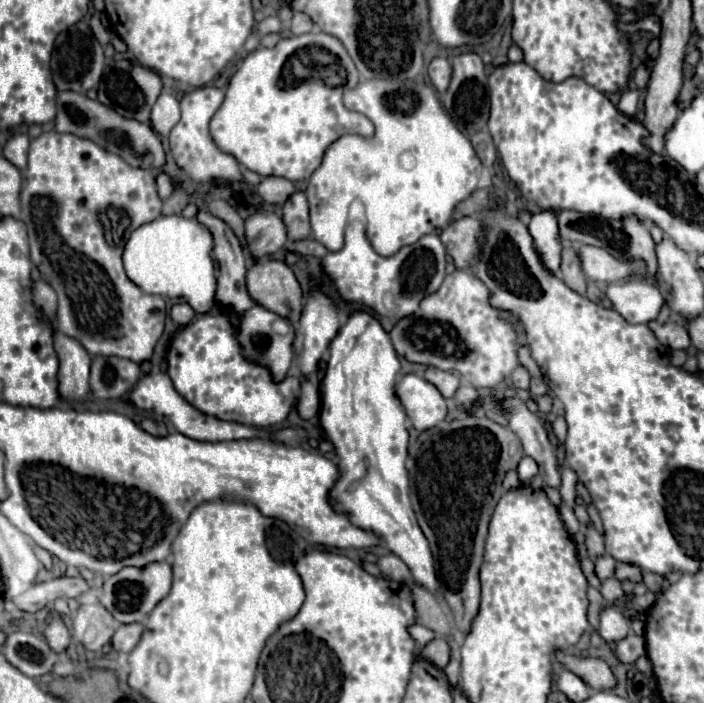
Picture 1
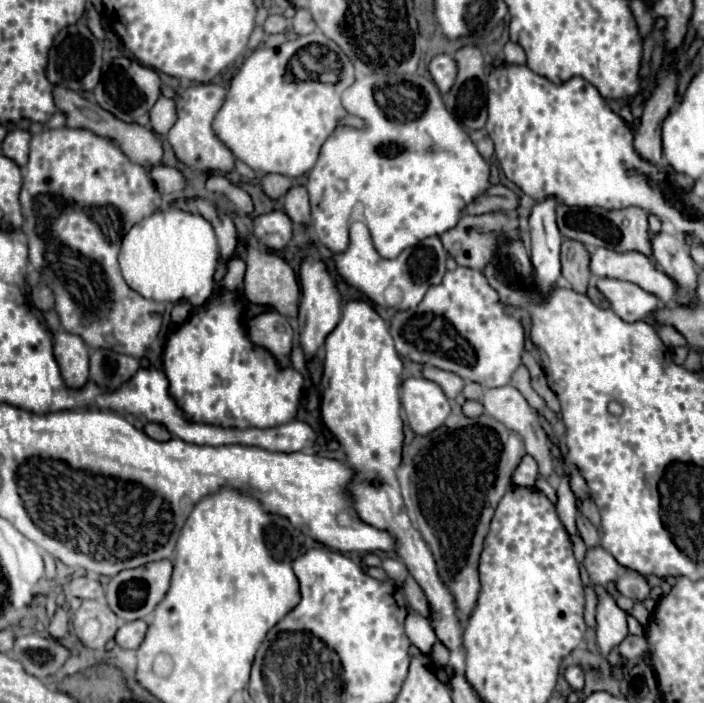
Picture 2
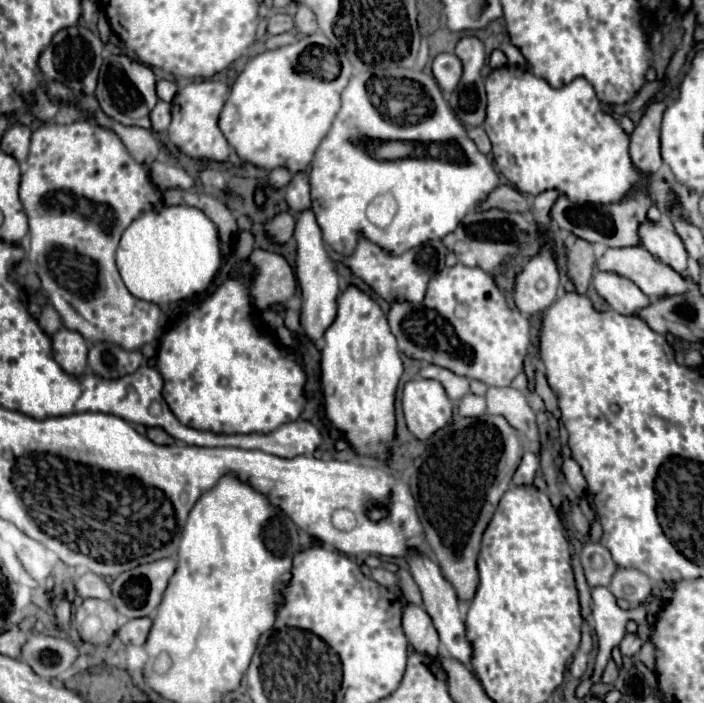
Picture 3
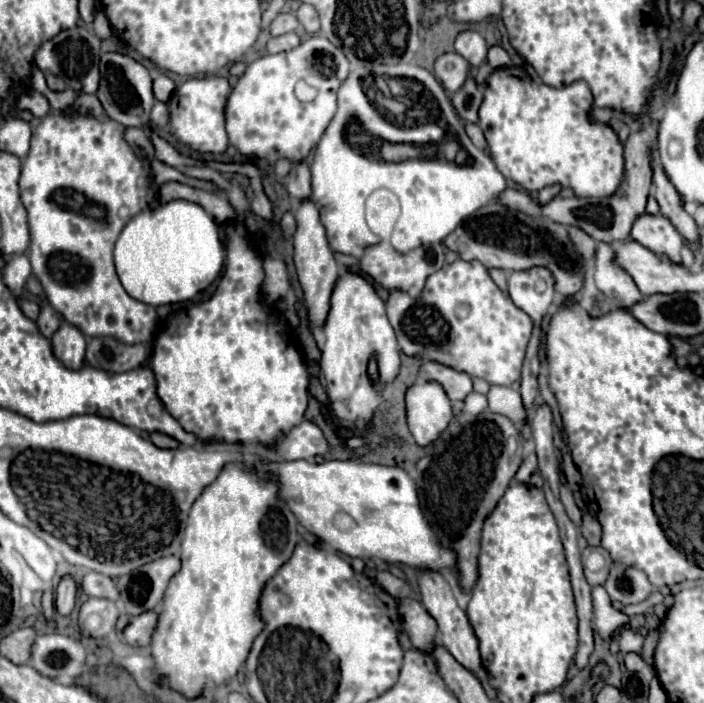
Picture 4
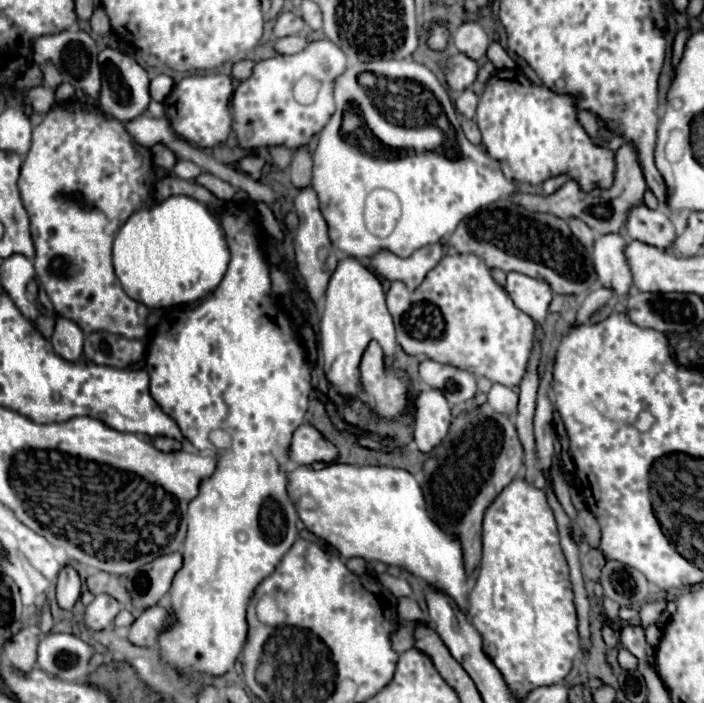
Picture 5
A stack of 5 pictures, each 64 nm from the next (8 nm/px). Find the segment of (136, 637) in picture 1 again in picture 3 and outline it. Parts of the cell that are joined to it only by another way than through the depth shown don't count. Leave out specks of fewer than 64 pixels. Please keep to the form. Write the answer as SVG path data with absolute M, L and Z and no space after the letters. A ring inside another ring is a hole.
M142 616L142 618L136 618L136 620L128 620L118 630L118 638L124 644L144 646L146 644L146 638L148 638L148 632L150 632L150 626L152 626L152 618L148 618L148 616Z

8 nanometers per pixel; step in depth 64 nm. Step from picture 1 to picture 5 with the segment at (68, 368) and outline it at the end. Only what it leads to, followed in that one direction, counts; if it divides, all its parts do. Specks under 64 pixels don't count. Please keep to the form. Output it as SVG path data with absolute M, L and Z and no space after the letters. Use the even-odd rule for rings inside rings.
M56 316L56 326L52 334L52 346L68 362L76 362L82 356L82 330L64 316Z

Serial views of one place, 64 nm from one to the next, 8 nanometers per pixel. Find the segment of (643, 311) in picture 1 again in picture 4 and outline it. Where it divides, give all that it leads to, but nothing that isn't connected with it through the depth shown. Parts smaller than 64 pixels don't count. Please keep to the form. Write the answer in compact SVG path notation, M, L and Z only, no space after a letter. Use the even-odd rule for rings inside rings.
M598 242L594 260L596 260L596 286L598 290L610 298L616 308L628 308L634 302L638 302L642 298L642 294L638 292L632 276L628 276L628 272L624 272L624 268L620 268L620 264L616 264L614 260L616 250L612 244L604 244Z

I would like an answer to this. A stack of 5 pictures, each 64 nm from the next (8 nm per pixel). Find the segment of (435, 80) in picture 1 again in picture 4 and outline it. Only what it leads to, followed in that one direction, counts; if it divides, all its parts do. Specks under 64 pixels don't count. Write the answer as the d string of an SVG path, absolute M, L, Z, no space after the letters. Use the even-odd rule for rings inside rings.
M450 52L450 54L442 54L436 64L434 64L434 74L436 78L442 82L442 86L446 90L450 90L452 94L458 92L464 86L464 80L468 80L472 72L472 66L464 60L464 56Z

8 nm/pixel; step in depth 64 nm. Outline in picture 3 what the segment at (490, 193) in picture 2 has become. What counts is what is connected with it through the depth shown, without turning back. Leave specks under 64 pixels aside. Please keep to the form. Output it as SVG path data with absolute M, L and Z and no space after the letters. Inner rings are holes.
M512 186L496 188L488 196L488 200L484 200L480 204L480 208L482 210L486 210L486 208L500 208L500 210L506 210L506 212L522 212L522 214L530 212L526 196L522 192L518 192L516 188L512 188Z

